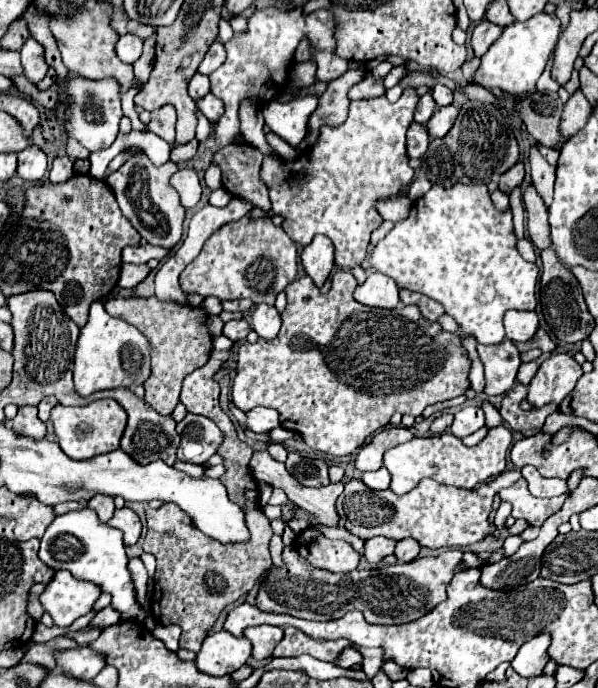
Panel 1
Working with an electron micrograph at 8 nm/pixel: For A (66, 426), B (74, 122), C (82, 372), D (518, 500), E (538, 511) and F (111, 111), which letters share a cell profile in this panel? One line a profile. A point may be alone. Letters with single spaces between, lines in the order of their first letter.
A
B F
C
D E

